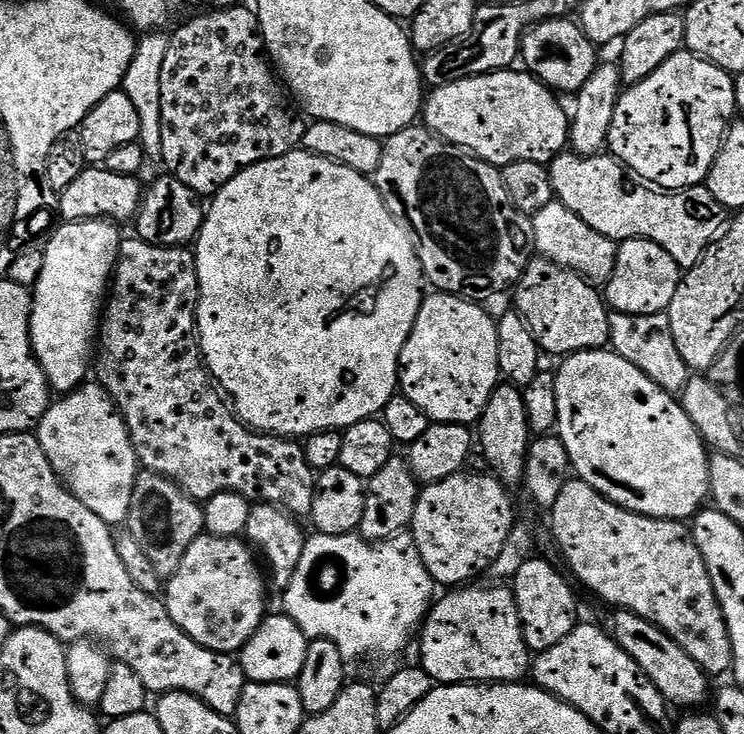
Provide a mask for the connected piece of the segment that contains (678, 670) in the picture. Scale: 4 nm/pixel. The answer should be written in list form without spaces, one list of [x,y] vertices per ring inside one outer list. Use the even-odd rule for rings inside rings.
[[[616,610],[613,613],[612,628],[610,627],[612,639],[619,648],[626,650],[626,654],[630,654],[630,658],[634,658],[642,674],[650,678],[650,682],[663,694],[665,701],[669,705],[677,704],[684,708],[680,710],[703,709],[700,707],[710,700],[710,677],[698,666],[698,662],[694,662],[694,658],[690,658],[690,654],[686,654],[686,650],[682,650],[682,646],[678,646],[678,642],[674,642],[674,638],[666,635],[657,624],[652,624],[633,612]]]

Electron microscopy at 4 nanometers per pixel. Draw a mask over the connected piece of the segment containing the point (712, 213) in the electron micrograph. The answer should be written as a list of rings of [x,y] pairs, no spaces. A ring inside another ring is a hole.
[[[565,150],[554,157],[548,173],[555,199],[582,218],[592,230],[615,242],[654,242],[662,246],[682,270],[693,268],[725,227],[726,209],[710,194],[708,187],[681,188],[678,192],[653,190],[622,170],[620,161],[611,154],[580,156]]]

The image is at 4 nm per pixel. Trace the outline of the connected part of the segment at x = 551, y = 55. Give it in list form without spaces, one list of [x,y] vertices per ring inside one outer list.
[[[572,18],[559,20],[543,20],[534,24],[524,33],[524,40],[520,43],[519,59],[524,60],[523,67],[531,72],[537,80],[548,85],[557,93],[569,92],[575,94],[586,86],[590,74],[598,67],[596,60],[598,45],[591,40],[579,23]]]

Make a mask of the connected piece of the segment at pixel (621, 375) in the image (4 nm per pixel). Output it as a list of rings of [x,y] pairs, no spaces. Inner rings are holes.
[[[611,350],[574,352],[563,357],[559,364],[560,369],[554,372],[558,394],[555,431],[566,446],[571,471],[610,502],[640,516],[691,521],[710,496],[710,452],[694,422],[686,418],[686,410],[679,399],[650,382],[638,366]]]

